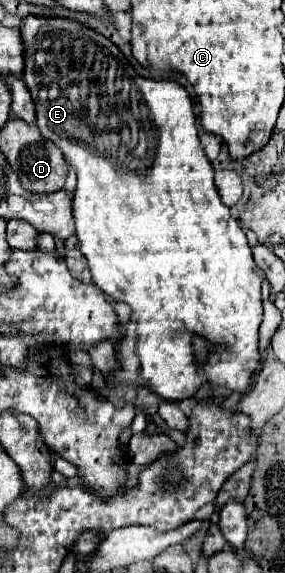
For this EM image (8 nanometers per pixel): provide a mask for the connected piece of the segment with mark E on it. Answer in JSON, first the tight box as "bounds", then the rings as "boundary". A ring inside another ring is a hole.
{"bounds":[20,16,266,402],"boundary":[[[28,16],[28,18],[22,20],[20,32],[22,32],[24,48],[26,48],[26,70],[24,70],[24,76],[22,76],[22,78],[24,78],[26,86],[30,88],[32,98],[34,98],[34,104],[36,104],[36,126],[40,128],[40,132],[42,132],[44,138],[52,140],[52,142],[62,150],[66,162],[68,162],[70,166],[74,166],[74,168],[76,168],[76,174],[78,174],[78,186],[76,186],[76,192],[74,192],[74,222],[76,222],[76,236],[78,236],[78,240],[80,240],[78,248],[80,248],[80,252],[82,252],[82,254],[86,256],[86,260],[88,260],[90,272],[92,272],[92,282],[94,282],[106,296],[110,296],[110,300],[114,300],[114,302],[126,302],[126,304],[132,308],[130,320],[124,324],[124,330],[118,330],[118,344],[116,344],[118,368],[112,372],[112,382],[108,382],[108,378],[104,376],[106,388],[108,388],[108,390],[116,390],[116,392],[112,392],[112,396],[116,396],[116,398],[120,398],[120,400],[124,400],[124,402],[132,402],[132,400],[136,398],[136,388],[138,388],[138,386],[146,386],[152,394],[156,394],[158,398],[162,398],[162,400],[166,400],[166,402],[182,402],[182,400],[194,398],[196,392],[198,392],[204,384],[212,386],[214,396],[224,396],[224,394],[218,392],[218,388],[226,388],[230,394],[232,394],[232,392],[236,392],[236,394],[248,392],[248,388],[250,388],[250,384],[252,384],[252,376],[254,376],[254,372],[258,370],[258,366],[260,366],[260,362],[262,362],[260,348],[258,348],[258,330],[260,330],[260,324],[262,324],[262,282],[264,282],[266,276],[264,276],[264,272],[254,264],[254,260],[252,260],[252,248],[250,248],[248,242],[246,242],[244,230],[242,230],[240,224],[230,216],[228,208],[222,204],[220,194],[218,194],[218,190],[216,190],[216,186],[214,186],[214,170],[212,170],[212,164],[210,164],[210,160],[206,158],[206,154],[204,154],[204,150],[202,150],[202,144],[200,144],[200,138],[198,138],[198,130],[196,130],[196,118],[194,118],[194,112],[192,112],[192,100],[190,100],[188,92],[186,92],[180,84],[176,84],[176,82],[172,82],[172,80],[148,80],[148,78],[138,76],[138,74],[134,72],[134,68],[128,64],[128,60],[124,58],[124,54],[120,52],[118,46],[114,46],[108,38],[100,36],[100,34],[94,32],[94,30],[84,28],[84,26],[78,24],[78,22],[72,22],[72,20],[66,20],[66,18],[36,18],[36,16]],[[194,336],[202,336],[202,338],[210,344],[210,346],[208,346],[208,358],[206,358],[204,364],[200,364],[200,368],[196,366],[196,358],[194,358],[194,346],[192,346],[192,338],[194,338]]]}

